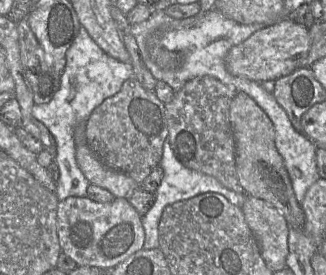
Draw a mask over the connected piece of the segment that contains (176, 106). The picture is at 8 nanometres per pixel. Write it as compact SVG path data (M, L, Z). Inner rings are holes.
M211 76L189 80L165 105L168 139L175 157L187 168L216 178L223 186L245 193L239 183L235 162L235 140L229 110L237 91Z

